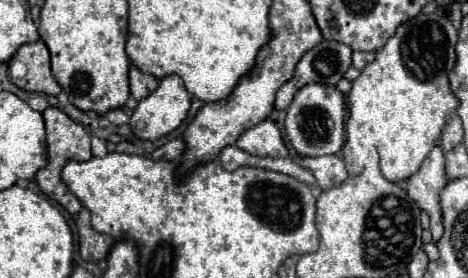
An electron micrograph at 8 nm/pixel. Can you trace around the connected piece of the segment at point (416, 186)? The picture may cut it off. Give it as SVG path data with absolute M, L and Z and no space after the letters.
M440 143L428 153L418 173L410 175L404 181L404 189L418 203L422 211L430 217L430 231L434 241L442 237L442 211L438 207L438 191L446 185L446 171L444 171L444 151Z

